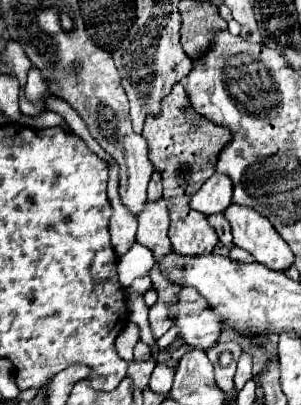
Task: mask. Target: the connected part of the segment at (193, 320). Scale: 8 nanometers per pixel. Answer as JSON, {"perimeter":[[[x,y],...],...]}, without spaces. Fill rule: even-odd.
{"perimeter":[[[181,287],[177,303],[167,305],[167,309],[171,309],[171,321],[185,343],[199,349],[209,349],[217,343],[221,321],[211,313],[207,301],[197,293],[197,289]]]}

